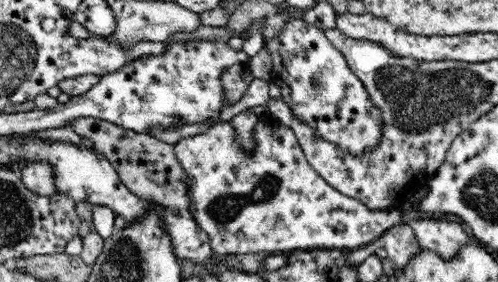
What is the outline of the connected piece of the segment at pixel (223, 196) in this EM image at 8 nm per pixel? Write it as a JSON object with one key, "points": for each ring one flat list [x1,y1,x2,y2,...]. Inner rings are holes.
{"points":[[262,113,258,117,256,124,251,126,251,151,244,151,240,147,238,131,234,129,232,121,216,123,203,133,181,138,173,144,176,158,187,176,191,200,189,215,209,236,211,247,217,255,368,248,378,236,401,220,401,209,372,212,358,200,340,194,311,167,292,128,270,113]]}

